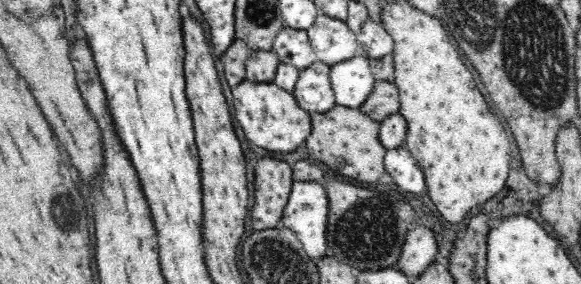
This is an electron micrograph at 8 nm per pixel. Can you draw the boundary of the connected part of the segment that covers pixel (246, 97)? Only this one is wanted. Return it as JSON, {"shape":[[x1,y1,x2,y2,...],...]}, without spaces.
{"shape":[[243,82,232,89,236,120,252,147,270,152,294,152,303,146,311,132,310,115,295,99,295,96,275,83]]}

